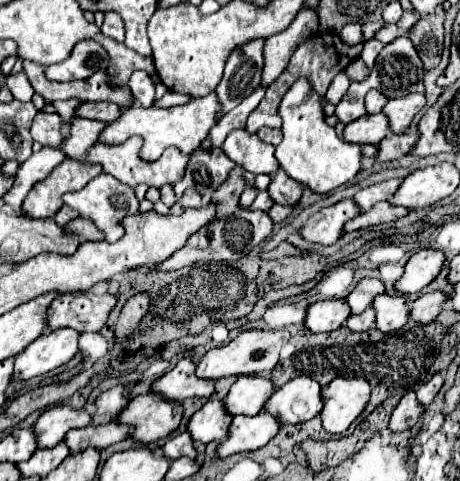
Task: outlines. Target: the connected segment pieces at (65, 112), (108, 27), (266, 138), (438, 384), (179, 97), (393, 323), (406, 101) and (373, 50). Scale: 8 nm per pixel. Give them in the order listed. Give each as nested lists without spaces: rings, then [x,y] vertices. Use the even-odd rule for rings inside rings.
[[[72,98],[72,100],[64,100],[64,102],[54,102],[54,108],[56,108],[56,112],[58,112],[58,116],[62,118],[62,138],[66,140],[68,138],[68,134],[70,134],[70,124],[72,124],[72,120],[76,118],[76,108],[80,106],[82,102],[80,100],[76,100],[76,98]]]
[[[104,12],[102,34],[114,38],[116,42],[124,42],[124,22],[116,12]]]
[[[260,128],[258,136],[262,142],[272,144],[272,146],[277,146],[282,140],[282,132],[279,128]]]
[[[436,372],[426,384],[422,384],[422,386],[416,390],[418,402],[420,402],[422,406],[428,406],[428,404],[434,400],[434,396],[438,394],[438,390],[442,388],[442,384],[444,384],[444,378],[442,378],[440,372]]]
[[[166,92],[162,100],[156,102],[156,106],[160,108],[172,108],[172,106],[180,106],[180,104],[186,104],[188,100],[192,100],[190,96],[184,96],[184,94],[174,94],[174,92]]]
[[[380,294],[376,296],[376,302],[372,306],[376,310],[376,328],[382,332],[398,330],[408,322],[410,308],[408,308],[406,296]]]
[[[408,94],[404,98],[390,100],[382,110],[390,122],[390,130],[394,134],[402,134],[410,126],[414,114],[420,112],[424,104],[426,104],[424,94]]]
[[[374,38],[372,42],[366,42],[366,44],[364,44],[364,48],[362,48],[362,54],[360,54],[360,56],[362,56],[362,60],[366,62],[366,66],[368,66],[368,68],[372,68],[372,66],[374,66],[374,60],[376,60],[378,52],[382,50],[382,46],[384,46],[384,44],[382,44],[382,42],[378,42],[376,38]]]

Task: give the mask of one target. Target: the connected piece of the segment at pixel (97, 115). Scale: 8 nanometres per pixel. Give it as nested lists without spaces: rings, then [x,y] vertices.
[[[84,102],[78,108],[78,116],[90,118],[90,120],[100,120],[100,122],[108,124],[108,122],[114,122],[120,116],[120,108],[112,102],[98,102],[98,104]]]

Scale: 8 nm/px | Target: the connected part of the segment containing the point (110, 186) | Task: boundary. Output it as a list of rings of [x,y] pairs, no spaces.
[[[100,174],[100,176],[92,178],[90,184],[86,184],[82,190],[64,194],[64,204],[68,204],[74,210],[78,210],[82,218],[94,220],[94,224],[106,234],[108,242],[120,240],[124,236],[124,228],[120,226],[122,218],[128,216],[128,214],[136,214],[138,212],[138,198],[136,198],[134,190],[130,186],[122,184],[120,180],[116,180],[110,174]]]

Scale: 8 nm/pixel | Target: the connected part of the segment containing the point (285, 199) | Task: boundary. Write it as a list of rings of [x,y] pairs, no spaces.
[[[278,168],[272,174],[272,182],[268,186],[268,194],[270,194],[274,204],[294,206],[300,200],[300,196],[302,196],[302,186],[300,186],[300,182],[294,182],[292,178],[288,178],[288,174],[284,174]]]

